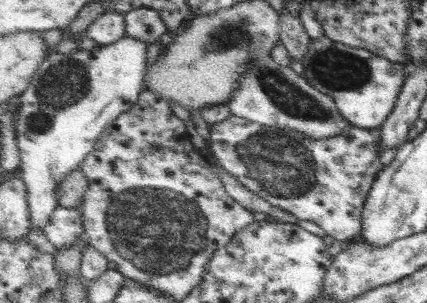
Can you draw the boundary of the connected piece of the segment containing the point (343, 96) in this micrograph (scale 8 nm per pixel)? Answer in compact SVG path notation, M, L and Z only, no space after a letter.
M328 36L313 39L302 63L305 79L318 90L332 96L345 118L361 128L379 128L384 125L393 115L407 83L404 63L382 57L382 54L370 49L350 47Z

